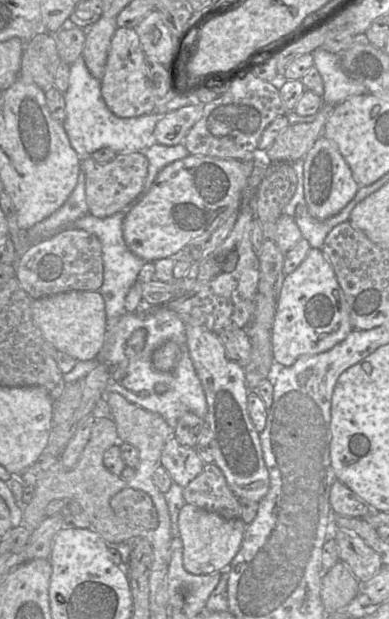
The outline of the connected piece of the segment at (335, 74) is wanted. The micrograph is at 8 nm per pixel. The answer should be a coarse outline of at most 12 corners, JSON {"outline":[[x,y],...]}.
{"outline":[[318,48],[313,66],[323,80],[322,101],[336,106],[369,93],[347,76],[339,54]]}

